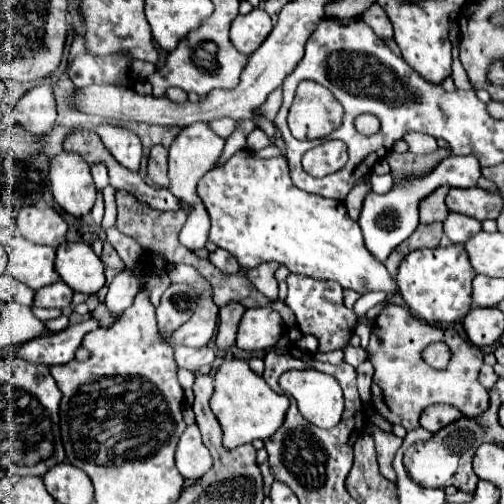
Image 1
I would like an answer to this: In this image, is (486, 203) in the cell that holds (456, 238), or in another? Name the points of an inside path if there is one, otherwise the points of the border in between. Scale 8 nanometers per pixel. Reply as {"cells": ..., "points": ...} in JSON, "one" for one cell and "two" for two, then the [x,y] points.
{"cells":"two","points":[[450,211],[458,212],[459,214],[465,216],[471,216],[471,218],[475,218],[475,220],[479,220],[479,222],[482,223]]}

